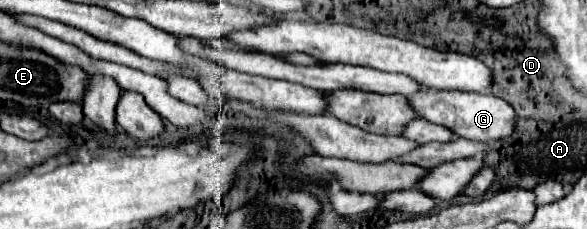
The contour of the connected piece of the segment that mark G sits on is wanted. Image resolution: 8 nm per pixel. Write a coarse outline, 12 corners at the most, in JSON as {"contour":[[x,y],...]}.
{"contour":[[423,88],[409,106],[459,138],[513,134],[513,108],[493,96]]}

